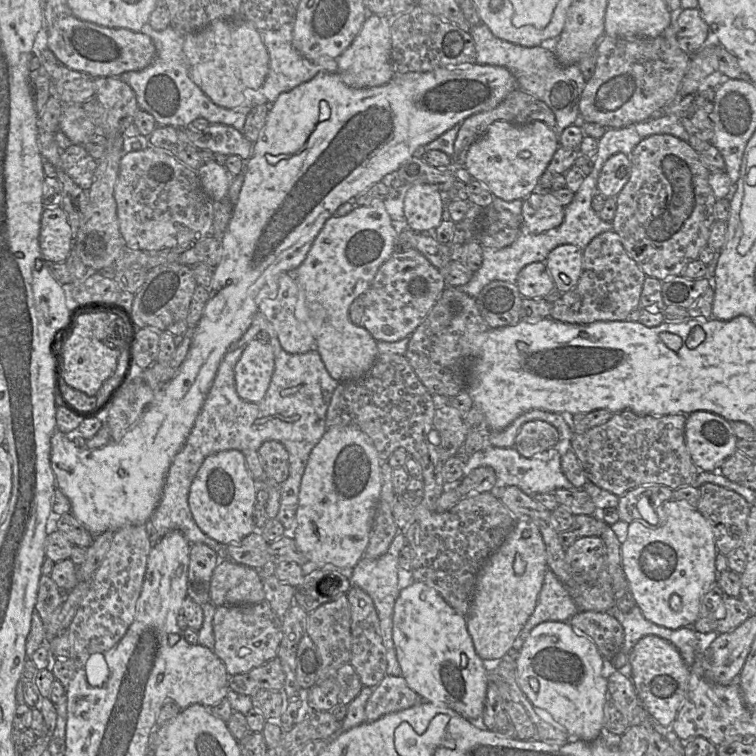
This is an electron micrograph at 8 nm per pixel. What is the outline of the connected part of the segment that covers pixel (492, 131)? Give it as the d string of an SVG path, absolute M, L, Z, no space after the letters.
M497 120L489 125L483 136L472 143L468 149L464 167L473 179L484 184L494 196L504 201L525 199L532 192L538 190L539 178L559 146L557 134L542 121L510 123L504 120Z

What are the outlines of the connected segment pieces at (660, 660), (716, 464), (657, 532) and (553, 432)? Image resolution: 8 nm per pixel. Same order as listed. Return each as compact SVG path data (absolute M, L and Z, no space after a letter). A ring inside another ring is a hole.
M655 635L641 638L628 654L628 675L641 705L662 730L670 729L688 688L690 668L678 649L668 640Z
M709 411L687 415L685 441L699 471L718 472L736 449L737 437L726 419Z
M668 500L664 502L662 505L658 506L656 509L656 513L658 516L658 524L650 525L644 519L639 519L628 524L626 538L623 543L621 543L621 558L622 558L622 568L625 573L626 579L629 583L631 593L635 600L636 605L640 608L643 617L662 627L666 627L669 629L678 629L682 627L693 627L693 624L699 619L699 609L701 601L704 595L715 585L717 585L717 570L715 567L715 559L718 553L713 531L709 523L705 520L705 518L701 515L701 513L696 509L685 505L682 502L678 502L676 500ZM673 594L677 594L681 598L681 609L679 611L673 611L670 608L670 597Z
M543 420L525 422L515 438L514 447L523 457L530 458L558 443L559 431Z

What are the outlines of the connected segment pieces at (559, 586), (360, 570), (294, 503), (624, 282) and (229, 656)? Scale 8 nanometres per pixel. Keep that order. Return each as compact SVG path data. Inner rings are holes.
M547 569L536 607L515 640L515 647L521 647L538 624L546 621L569 622L578 612L579 609L567 588L551 569Z
M400 531L394 537L387 552L378 558L362 557L355 567L350 571L350 580L352 585L360 587L373 600L376 608L381 632L382 641L386 648L387 669L386 674L391 676L402 676L402 671L397 660L396 650L393 641L393 613L394 605L399 596L398 576L399 576L399 555L404 545L406 545L405 535Z
M258 311L247 331L223 357L195 423L183 447L171 462L160 501L149 519L158 535L162 537L170 531L179 530L190 544L206 544L218 553L220 560L230 559L225 554L225 546L204 534L193 519L188 504L190 486L207 456L231 449L257 451L262 443L269 440L280 442L289 454L289 475L280 484L280 506L275 518L286 532L292 531L295 528L302 475L310 452L327 430L326 413L338 384L328 373L316 349L302 354L286 352L272 324ZM261 331L267 333L267 342L273 349L275 369L264 398L260 402L248 402L236 392L234 368L242 355L243 346L256 339ZM288 388L295 388L296 392L283 397L281 390Z
M615 231L593 238L583 251L582 271L578 283L552 306L550 318L570 324L590 324L596 321L624 321L640 306L640 296L646 275L624 249Z
M264 600L251 605L216 607L213 618L214 653L225 664L230 676L246 673L277 657L282 639L282 618Z

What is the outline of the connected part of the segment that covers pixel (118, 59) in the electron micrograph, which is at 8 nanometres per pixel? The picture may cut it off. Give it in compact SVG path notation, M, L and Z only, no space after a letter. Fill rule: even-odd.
M71 13L59 18L49 30L47 48L64 66L92 78L119 77L127 71L143 70L156 56L155 45L148 35L128 29L99 26L82 21Z

